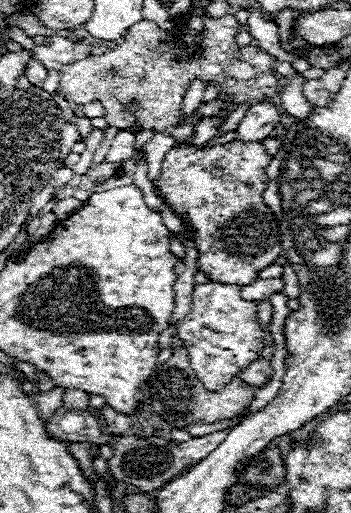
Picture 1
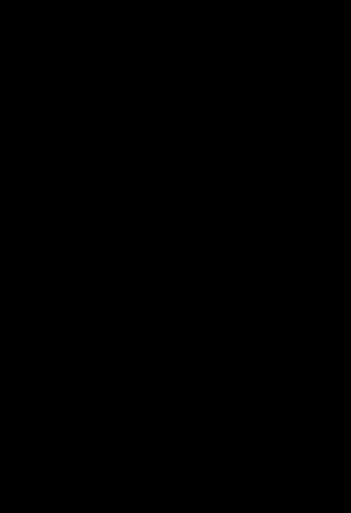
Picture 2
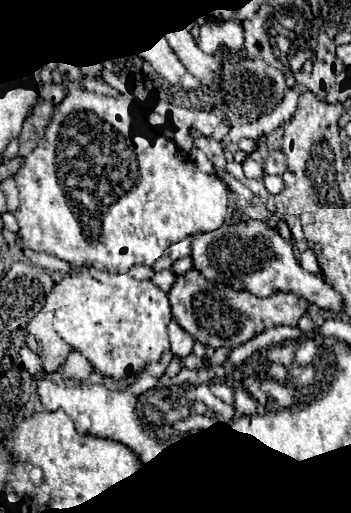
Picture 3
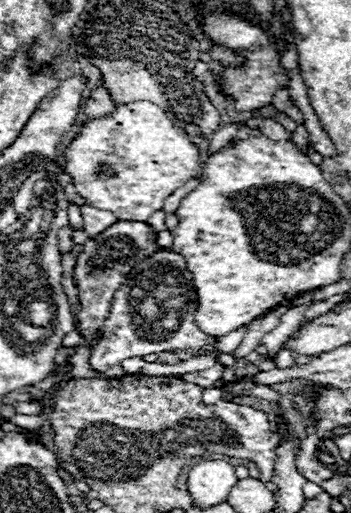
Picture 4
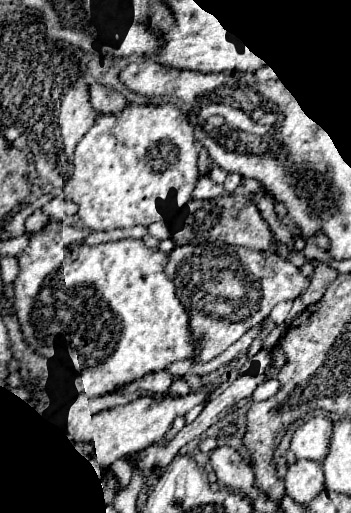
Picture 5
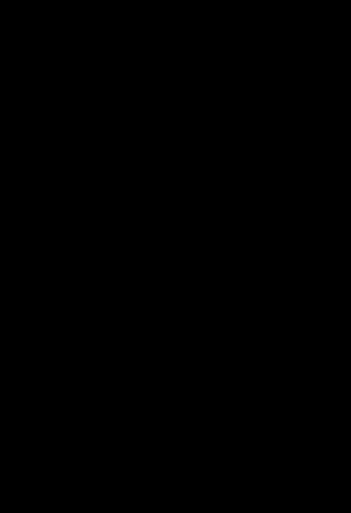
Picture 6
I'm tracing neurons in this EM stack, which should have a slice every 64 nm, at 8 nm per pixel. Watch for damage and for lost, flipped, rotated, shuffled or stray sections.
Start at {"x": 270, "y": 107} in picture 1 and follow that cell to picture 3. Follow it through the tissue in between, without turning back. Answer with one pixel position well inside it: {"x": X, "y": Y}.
{"x": 249, "y": 255}

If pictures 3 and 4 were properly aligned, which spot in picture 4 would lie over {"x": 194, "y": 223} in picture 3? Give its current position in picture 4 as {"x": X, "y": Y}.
{"x": 202, "y": 299}

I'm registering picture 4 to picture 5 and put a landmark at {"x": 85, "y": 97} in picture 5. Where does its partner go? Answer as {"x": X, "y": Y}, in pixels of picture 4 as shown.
{"x": 109, "y": 73}

